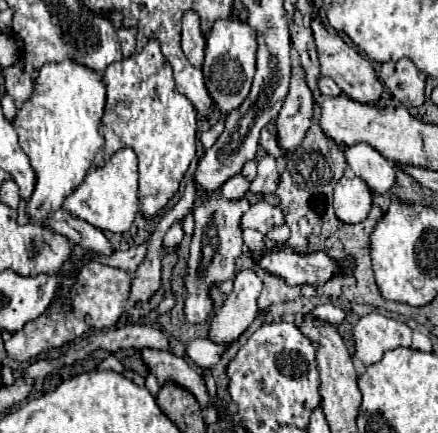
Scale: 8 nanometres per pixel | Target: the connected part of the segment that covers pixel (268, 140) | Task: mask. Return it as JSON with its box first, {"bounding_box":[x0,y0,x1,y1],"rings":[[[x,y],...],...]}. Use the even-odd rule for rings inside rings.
{"bounding_box":[260,128,286,172],"rings":[[[264,128],[262,134],[260,134],[260,144],[266,148],[266,152],[270,152],[274,158],[278,158],[278,166],[280,166],[280,172],[282,172],[286,160],[284,160],[284,152],[278,146],[278,134],[270,132],[268,128]]]}

